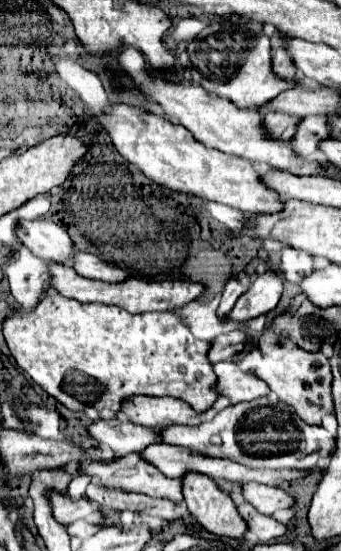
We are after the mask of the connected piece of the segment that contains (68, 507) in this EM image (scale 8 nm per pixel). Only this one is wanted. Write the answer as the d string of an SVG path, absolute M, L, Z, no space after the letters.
M51 493L51 507L53 507L53 517L59 519L59 523L69 525L77 519L95 523L95 525L109 525L109 521L103 517L101 509L95 509L95 505L91 505L87 499L71 499L69 495L59 495L59 493Z

